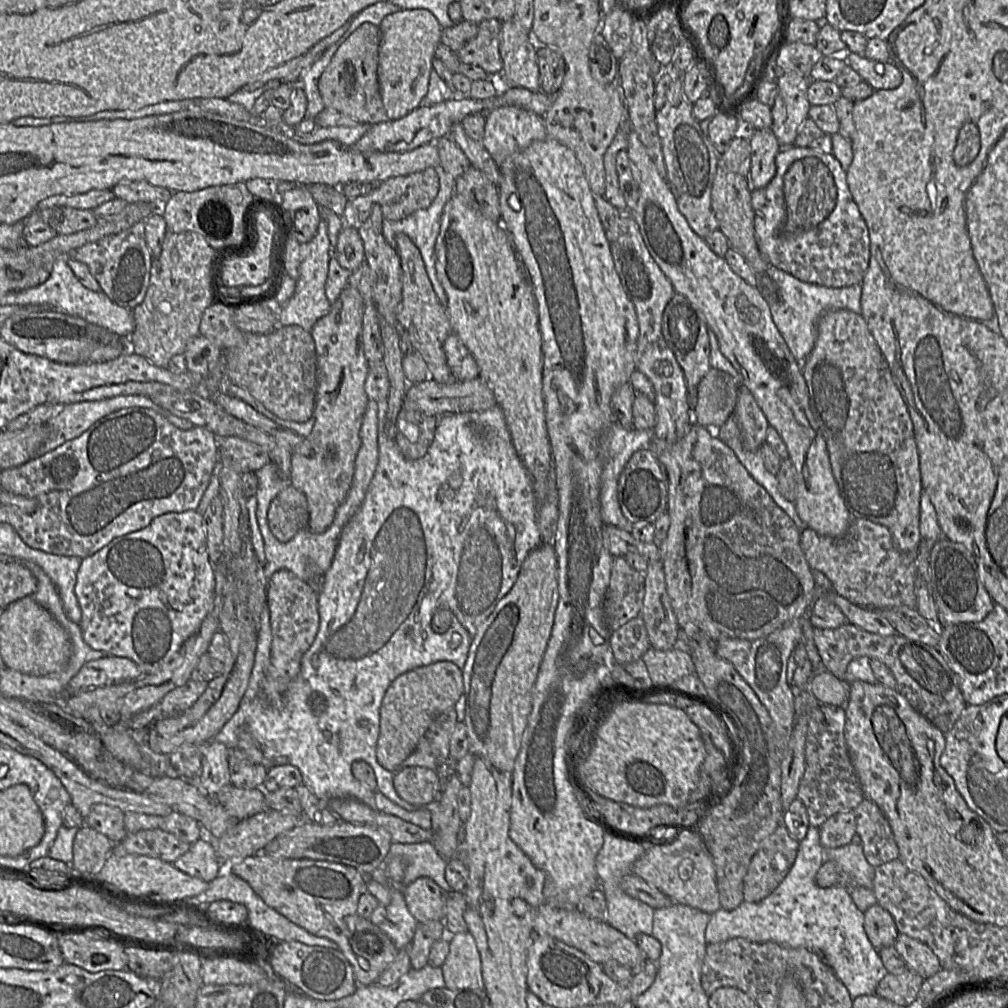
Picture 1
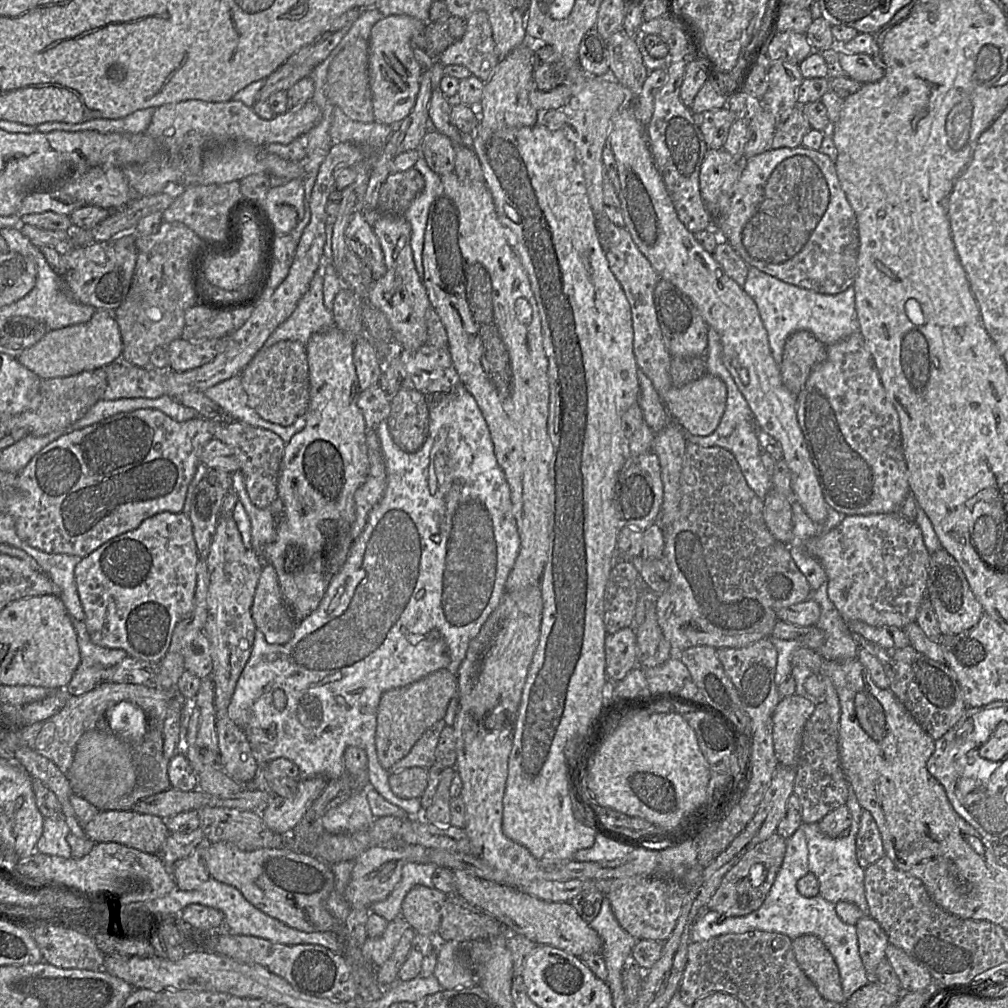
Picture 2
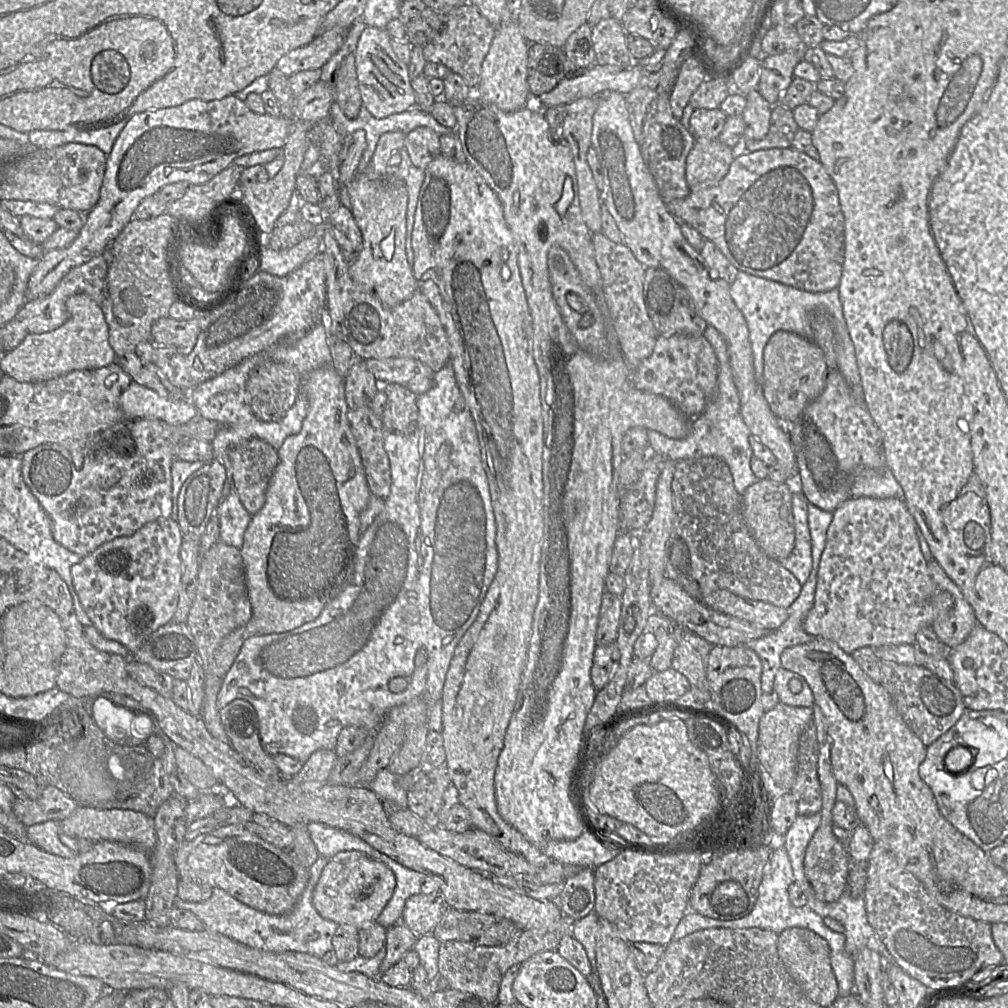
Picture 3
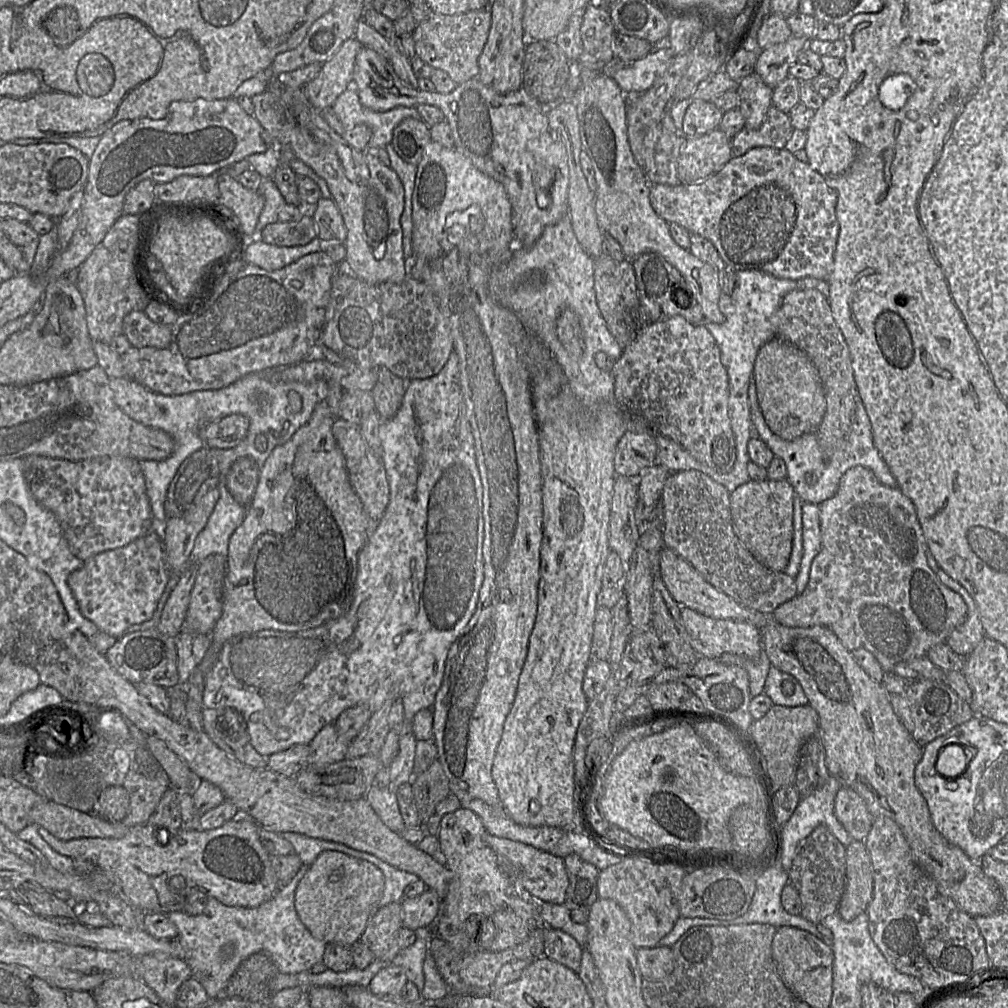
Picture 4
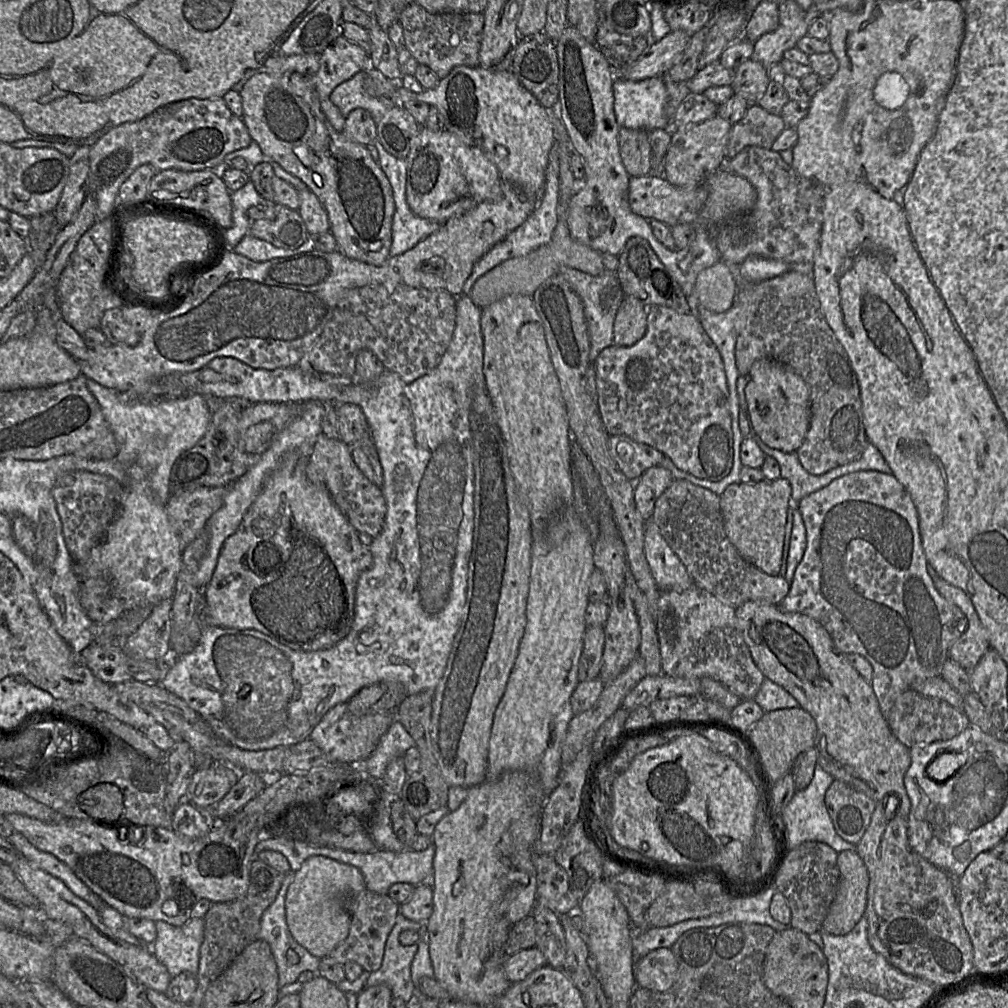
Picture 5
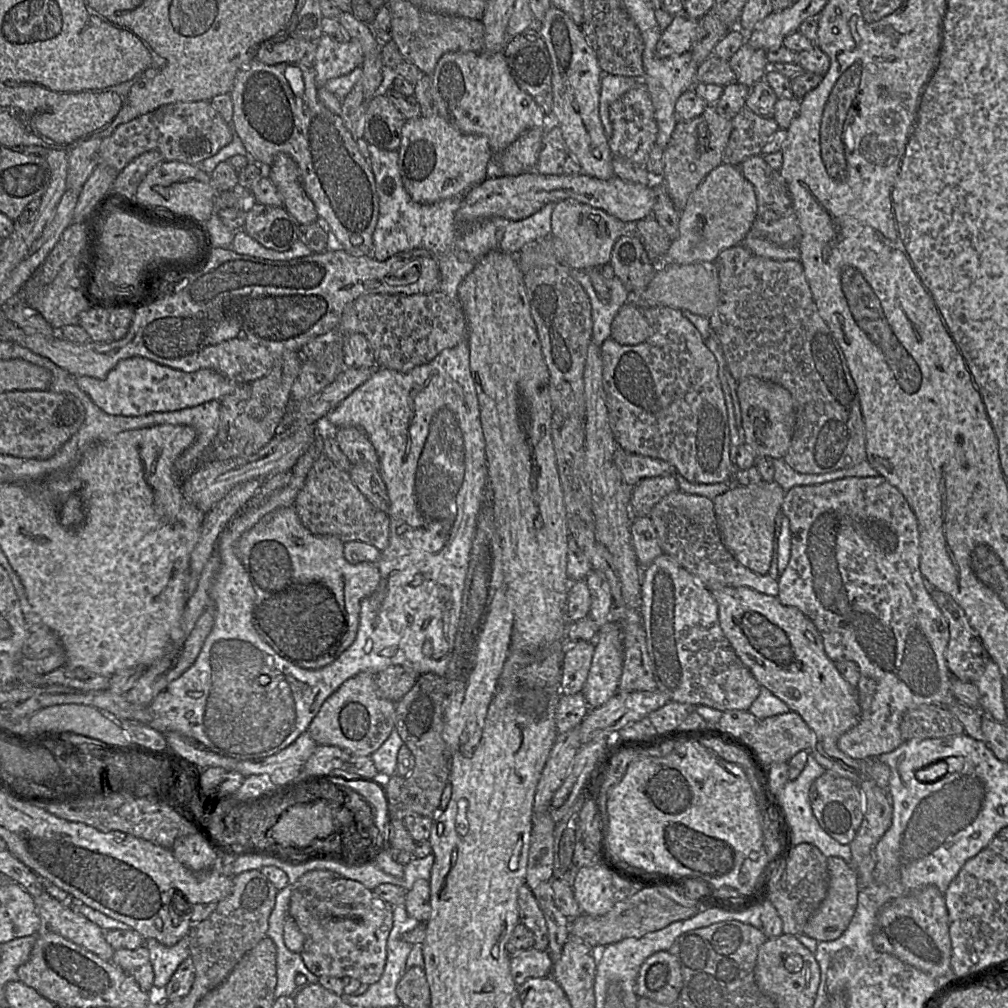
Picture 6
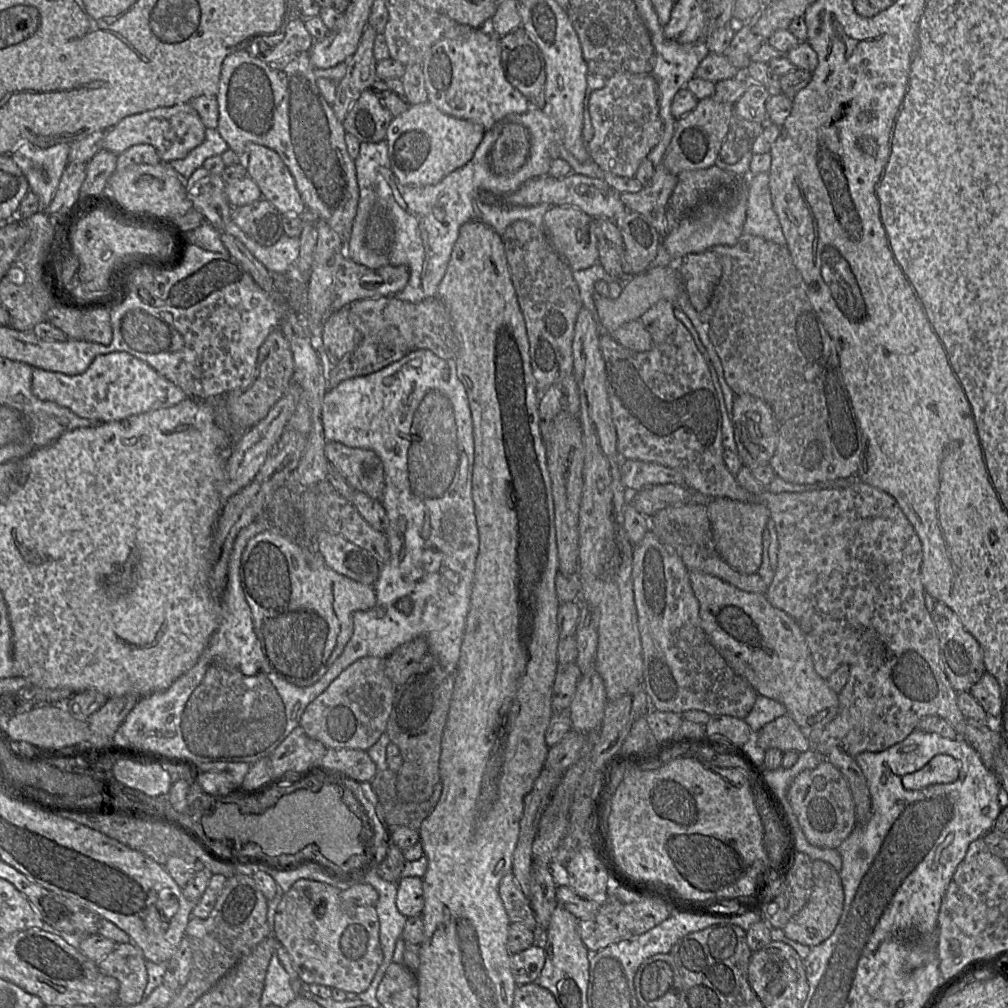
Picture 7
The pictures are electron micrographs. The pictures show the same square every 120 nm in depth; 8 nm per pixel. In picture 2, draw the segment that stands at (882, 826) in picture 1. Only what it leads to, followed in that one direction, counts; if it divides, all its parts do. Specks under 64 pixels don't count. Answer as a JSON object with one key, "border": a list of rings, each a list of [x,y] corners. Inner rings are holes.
{"border":[[[864,809],[861,812],[860,826],[856,836],[856,855],[863,869],[885,855],[878,826],[871,813]]]}

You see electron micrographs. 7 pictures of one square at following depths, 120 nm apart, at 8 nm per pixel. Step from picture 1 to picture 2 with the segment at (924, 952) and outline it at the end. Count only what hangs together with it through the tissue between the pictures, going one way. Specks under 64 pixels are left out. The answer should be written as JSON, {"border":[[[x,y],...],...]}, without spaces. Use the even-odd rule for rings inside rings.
{"border":[[[889,944],[885,957],[895,970],[903,992],[922,990],[932,983],[932,976],[928,970],[914,961],[902,949]]]}

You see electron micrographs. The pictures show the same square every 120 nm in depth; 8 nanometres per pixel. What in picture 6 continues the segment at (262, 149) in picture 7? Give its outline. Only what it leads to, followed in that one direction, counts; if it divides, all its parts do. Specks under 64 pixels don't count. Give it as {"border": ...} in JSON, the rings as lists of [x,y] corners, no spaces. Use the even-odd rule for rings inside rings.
{"border":[[[277,153],[266,176],[282,196],[283,207],[299,224],[316,223],[319,216],[302,185],[299,168],[289,155]]]}

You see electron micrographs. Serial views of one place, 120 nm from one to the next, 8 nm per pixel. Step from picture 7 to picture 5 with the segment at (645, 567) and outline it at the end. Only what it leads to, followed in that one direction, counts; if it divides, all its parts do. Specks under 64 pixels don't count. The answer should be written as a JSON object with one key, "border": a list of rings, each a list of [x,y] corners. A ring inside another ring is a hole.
{"border":[[[694,585],[680,592],[661,591],[654,620],[663,674],[679,678],[711,677],[723,684],[741,700],[754,699],[765,677],[755,665],[743,639],[734,607],[725,604],[713,594]]]}

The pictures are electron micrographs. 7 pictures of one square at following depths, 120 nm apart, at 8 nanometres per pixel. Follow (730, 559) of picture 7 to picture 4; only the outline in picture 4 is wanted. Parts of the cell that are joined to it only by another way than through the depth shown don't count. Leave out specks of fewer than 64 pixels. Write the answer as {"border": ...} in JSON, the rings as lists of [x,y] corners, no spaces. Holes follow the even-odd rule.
{"border":[[[786,479],[750,480],[730,493],[735,535],[758,562],[777,572],[784,572],[792,551],[794,498],[794,489]]]}

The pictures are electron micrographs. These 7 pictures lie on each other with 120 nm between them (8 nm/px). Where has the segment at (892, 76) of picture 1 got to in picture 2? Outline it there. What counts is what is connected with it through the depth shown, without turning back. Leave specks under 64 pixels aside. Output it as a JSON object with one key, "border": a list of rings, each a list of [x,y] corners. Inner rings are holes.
{"border":[[[839,46],[839,62],[847,76],[862,84],[879,81],[884,69],[868,54],[849,54]]]}

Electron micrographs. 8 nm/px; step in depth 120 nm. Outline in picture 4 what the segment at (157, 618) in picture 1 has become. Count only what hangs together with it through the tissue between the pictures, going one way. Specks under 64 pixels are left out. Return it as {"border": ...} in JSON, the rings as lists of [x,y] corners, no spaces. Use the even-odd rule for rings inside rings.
{"border":[[[152,530],[152,531],[148,531],[141,537],[137,538],[135,541],[130,542],[129,544],[121,548],[104,551],[94,555],[93,557],[85,561],[80,569],[77,569],[70,574],[68,578],[68,585],[78,604],[79,610],[82,613],[82,615],[86,617],[88,620],[90,620],[91,622],[93,622],[101,632],[104,632],[116,638],[120,638],[126,634],[130,626],[143,623],[153,617],[154,612],[156,611],[158,605],[158,601],[165,590],[170,575],[171,575],[171,571],[166,563],[163,540],[156,531]]]}

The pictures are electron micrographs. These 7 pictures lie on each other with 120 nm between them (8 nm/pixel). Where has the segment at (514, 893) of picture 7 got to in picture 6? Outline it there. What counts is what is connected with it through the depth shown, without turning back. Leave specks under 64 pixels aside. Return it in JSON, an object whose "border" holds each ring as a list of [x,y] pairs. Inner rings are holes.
{"border":[[[526,884],[518,890],[518,910],[520,923],[535,937],[534,948],[548,951],[549,936],[546,921],[535,896]]]}

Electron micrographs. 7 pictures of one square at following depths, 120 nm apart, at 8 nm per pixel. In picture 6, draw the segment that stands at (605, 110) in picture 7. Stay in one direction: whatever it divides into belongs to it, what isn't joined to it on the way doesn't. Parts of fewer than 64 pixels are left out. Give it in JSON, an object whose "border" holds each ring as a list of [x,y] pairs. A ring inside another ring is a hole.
{"border":[[[644,78],[643,83],[630,89],[610,105],[609,118],[612,136],[608,140],[613,157],[622,157],[638,164],[646,164],[649,152],[656,143],[658,127]]]}

